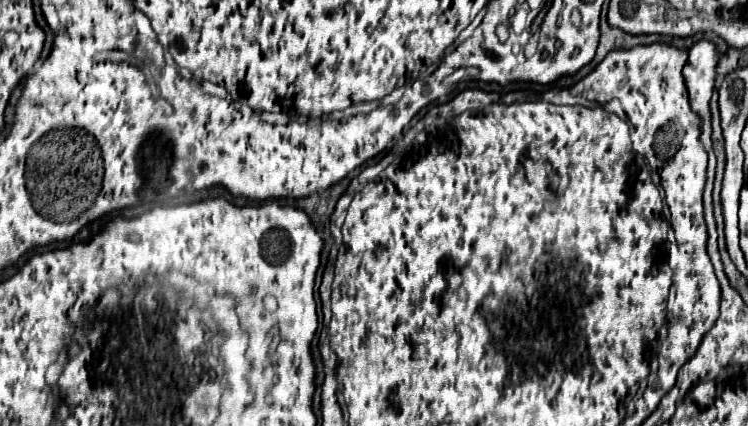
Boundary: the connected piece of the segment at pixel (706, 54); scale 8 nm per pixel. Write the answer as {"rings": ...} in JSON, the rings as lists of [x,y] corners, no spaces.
{"rings":[[[699,40],[689,50],[689,58],[683,68],[685,86],[689,92],[689,104],[691,104],[691,110],[697,116],[701,116],[701,136],[703,136],[701,140],[707,150],[711,150],[711,144],[709,144],[709,134],[711,134],[709,100],[711,100],[713,82],[715,82],[715,64],[717,64],[715,44],[707,42],[707,40]]]}

